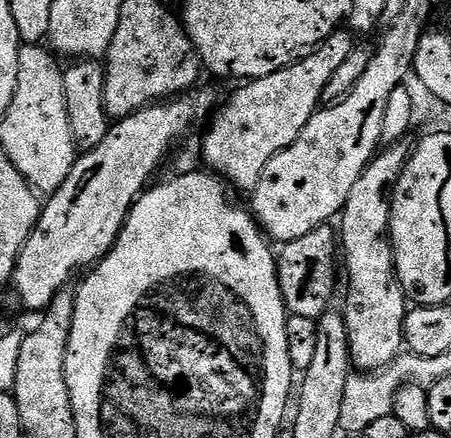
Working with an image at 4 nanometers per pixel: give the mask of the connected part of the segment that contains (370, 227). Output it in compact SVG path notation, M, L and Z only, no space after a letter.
M403 141L392 143L376 154L361 177L357 177L357 185L353 185L353 193L349 193L349 201L341 212L343 224L337 227L337 235L341 240L341 267L347 270L347 304L342 304L341 310L349 333L351 362L363 373L387 367L398 358L404 346L404 317L409 310L409 300L395 273L395 254L391 248L391 192L407 163L407 145Z

